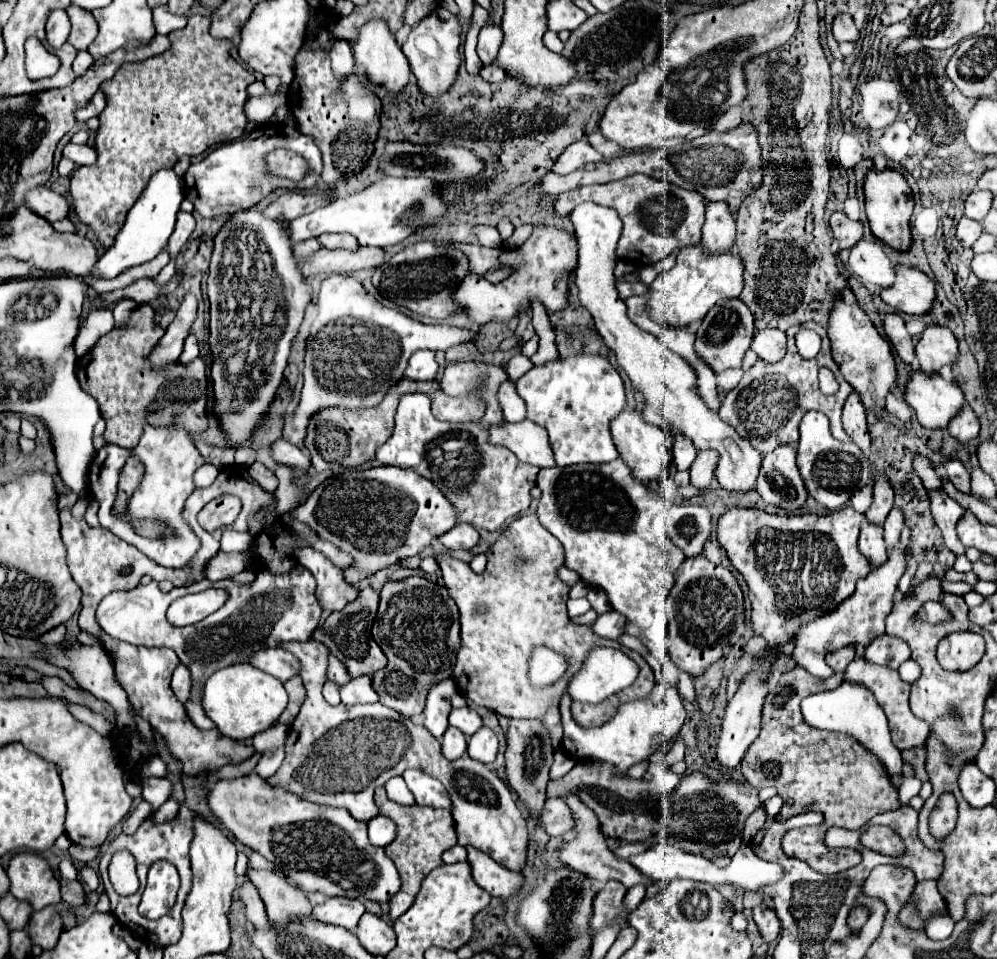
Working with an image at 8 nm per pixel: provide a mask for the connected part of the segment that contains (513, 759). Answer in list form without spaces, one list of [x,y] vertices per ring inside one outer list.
[[[510,720],[506,738],[508,738],[508,748],[506,748],[508,784],[516,790],[520,802],[530,810],[530,814],[538,818],[546,800],[546,784],[550,780],[548,770],[554,754],[550,736],[540,720]]]

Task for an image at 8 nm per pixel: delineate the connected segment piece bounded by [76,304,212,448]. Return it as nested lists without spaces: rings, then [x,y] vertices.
[[[140,304],[126,330],[110,330],[104,334],[90,354],[78,358],[76,374],[80,386],[96,398],[100,414],[106,420],[104,440],[122,448],[136,448],[144,422],[148,424],[170,424],[172,420],[182,420],[184,428],[194,436],[208,430],[212,416],[206,410],[208,404],[208,382],[206,382],[206,362],[202,358],[190,364],[174,364],[164,372],[154,372],[148,354],[164,336],[164,330],[154,324],[154,308]]]

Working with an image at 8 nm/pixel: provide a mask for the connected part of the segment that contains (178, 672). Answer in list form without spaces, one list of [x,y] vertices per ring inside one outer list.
[[[178,664],[178,668],[174,670],[172,690],[180,702],[186,702],[186,698],[190,696],[190,672],[184,664]]]

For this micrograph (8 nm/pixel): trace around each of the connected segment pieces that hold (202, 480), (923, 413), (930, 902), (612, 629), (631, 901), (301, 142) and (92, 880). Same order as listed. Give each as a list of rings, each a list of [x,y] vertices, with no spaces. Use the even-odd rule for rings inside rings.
[[[204,464],[204,466],[198,468],[198,472],[196,472],[196,486],[198,486],[198,488],[202,488],[202,486],[210,486],[210,484],[216,480],[218,472],[220,472],[220,470],[218,470],[216,466]]]
[[[910,370],[908,374],[908,382],[906,382],[906,388],[904,388],[904,398],[906,402],[912,406],[912,410],[916,412],[918,416],[918,422],[926,428],[946,428],[950,418],[966,404],[964,400],[964,394],[962,390],[958,388],[956,382],[950,382],[950,380],[944,380],[938,372],[934,374],[928,374],[924,370]]]
[[[936,880],[918,882],[916,888],[914,888],[914,894],[912,894],[912,900],[918,902],[918,910],[920,910],[924,920],[928,920],[928,916],[932,912],[946,910],[946,904],[942,902],[940,892],[938,892],[938,882]]]
[[[614,610],[606,612],[606,614],[600,614],[592,624],[588,624],[592,628],[594,634],[602,636],[602,638],[618,638],[622,632],[624,632],[624,624],[626,624],[626,618]]]
[[[638,884],[638,886],[634,886],[632,890],[628,890],[628,894],[626,894],[626,902],[624,902],[624,910],[626,910],[628,914],[642,902],[642,898],[644,898],[644,890],[646,890],[644,884]]]
[[[262,124],[248,132],[244,138],[228,142],[212,150],[202,162],[192,164],[184,174],[186,198],[194,204],[194,210],[204,218],[216,218],[222,214],[232,214],[237,209],[247,209],[256,206],[276,190],[312,190],[316,188],[322,174],[322,156],[314,138],[300,134],[296,128],[286,124]],[[286,148],[302,154],[310,164],[310,174],[302,182],[292,182],[284,178],[270,178],[264,174],[264,154]]]
[[[88,866],[82,868],[80,880],[82,880],[82,884],[84,884],[88,890],[96,890],[96,888],[98,888],[98,874],[96,874],[92,868],[88,868]]]

